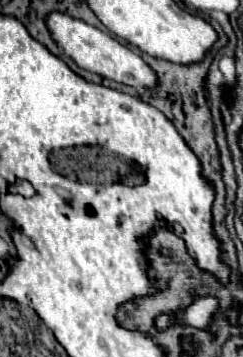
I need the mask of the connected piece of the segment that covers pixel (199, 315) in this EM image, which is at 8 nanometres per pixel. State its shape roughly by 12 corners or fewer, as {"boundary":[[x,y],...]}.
{"boundary":[[199,297],[181,315],[183,323],[207,327],[217,309],[213,297]]}

